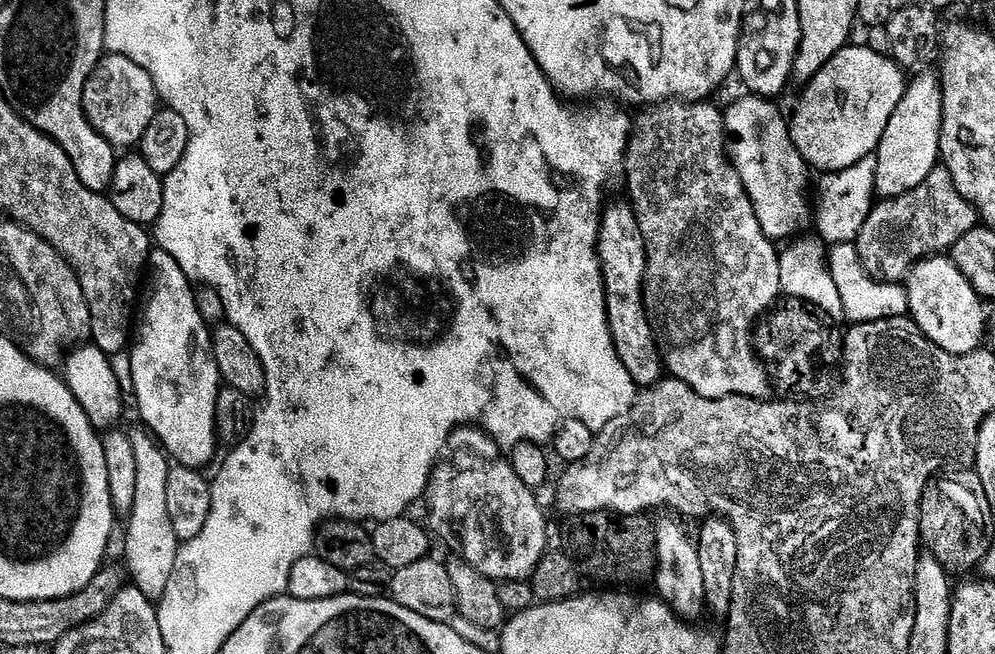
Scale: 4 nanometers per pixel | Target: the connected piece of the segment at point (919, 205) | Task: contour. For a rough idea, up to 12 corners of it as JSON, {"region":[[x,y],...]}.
{"region":[[928,180],[875,205],[854,237],[865,269],[900,282],[967,237],[977,213]]}

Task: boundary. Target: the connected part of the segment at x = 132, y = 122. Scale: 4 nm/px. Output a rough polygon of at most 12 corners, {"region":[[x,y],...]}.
{"region":[[108,54],[84,81],[87,123],[121,150],[141,143],[154,82]]}

